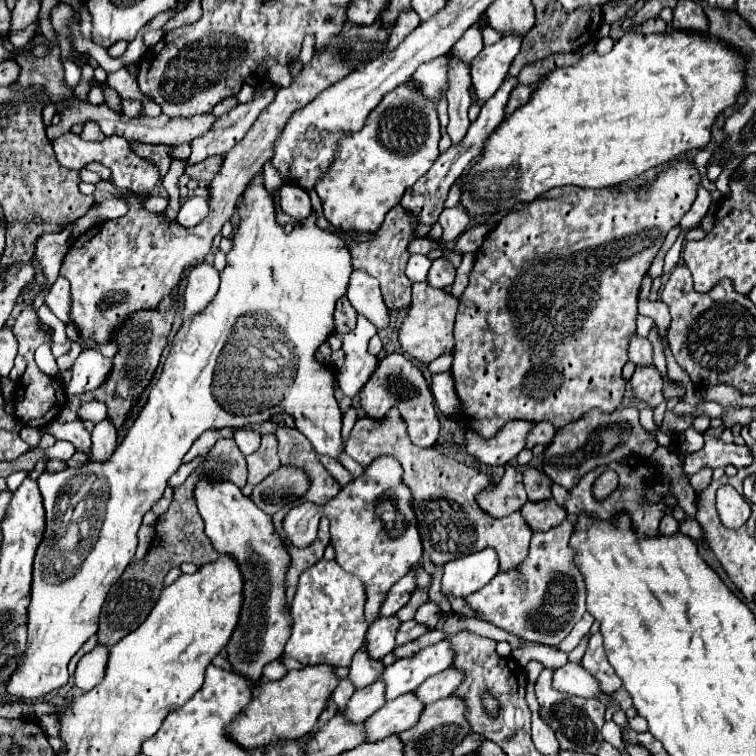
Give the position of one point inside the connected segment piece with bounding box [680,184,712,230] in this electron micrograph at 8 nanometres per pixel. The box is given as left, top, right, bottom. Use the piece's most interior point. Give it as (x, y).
(703, 200)

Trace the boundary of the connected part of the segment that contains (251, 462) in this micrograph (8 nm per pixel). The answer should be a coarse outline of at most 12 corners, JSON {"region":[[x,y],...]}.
{"region":[[262,434],[262,444],[246,456],[250,496],[252,488],[280,468],[276,436]]}

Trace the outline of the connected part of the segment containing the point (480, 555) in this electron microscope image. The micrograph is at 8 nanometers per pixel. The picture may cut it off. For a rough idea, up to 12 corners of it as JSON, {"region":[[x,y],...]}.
{"region":[[492,548],[444,564],[442,594],[468,598],[498,574]]}

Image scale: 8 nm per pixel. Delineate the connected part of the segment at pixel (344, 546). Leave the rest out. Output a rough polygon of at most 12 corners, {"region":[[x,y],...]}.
{"region":[[386,454],[328,500],[336,562],[368,624],[422,556],[414,500]]}

